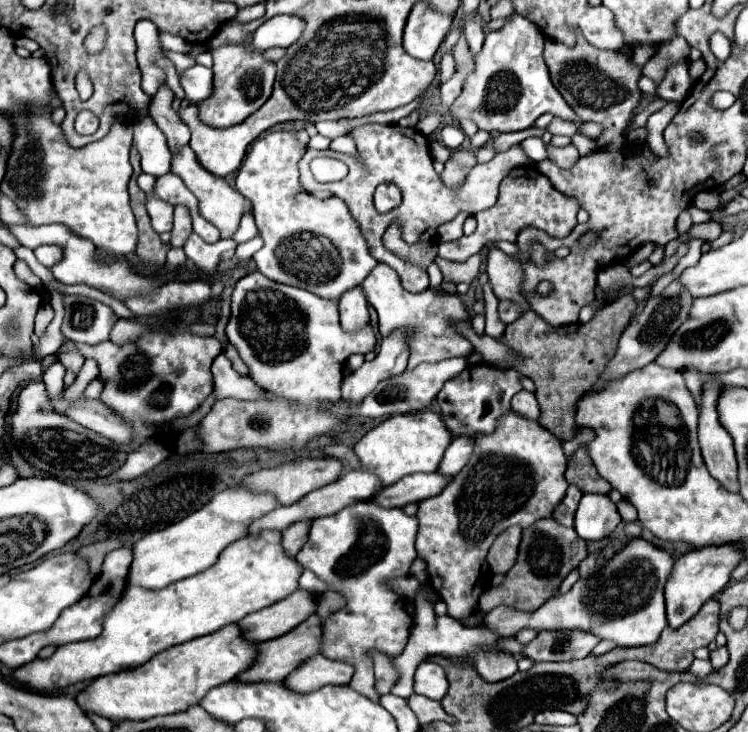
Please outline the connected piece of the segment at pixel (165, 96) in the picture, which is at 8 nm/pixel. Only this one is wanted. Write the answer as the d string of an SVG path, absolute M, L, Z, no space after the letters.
M163 84L153 96L148 110L155 124L165 134L169 150L175 154L179 148L189 144L189 128L187 128L187 124L179 118L179 115L173 109L173 98L175 96L169 90L169 86Z

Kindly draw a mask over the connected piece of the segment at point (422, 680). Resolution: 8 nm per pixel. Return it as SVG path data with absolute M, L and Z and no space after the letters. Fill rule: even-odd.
M421 662L415 672L415 694L423 694L431 700L441 700L447 694L449 682L445 670L433 662Z

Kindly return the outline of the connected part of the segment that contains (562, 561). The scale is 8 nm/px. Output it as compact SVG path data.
M539 520L531 528L523 530L523 540L519 546L519 558L515 566L507 572L505 584L499 588L489 588L481 600L479 610L489 612L497 606L509 606L521 612L535 612L541 604L555 596L565 576L581 564L587 556L587 544L577 536L573 528L565 528L555 520Z

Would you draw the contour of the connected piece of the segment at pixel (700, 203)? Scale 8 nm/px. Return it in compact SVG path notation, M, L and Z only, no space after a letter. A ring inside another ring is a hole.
M699 192L693 200L693 204L701 210L707 210L707 212L713 212L719 208L719 192Z

